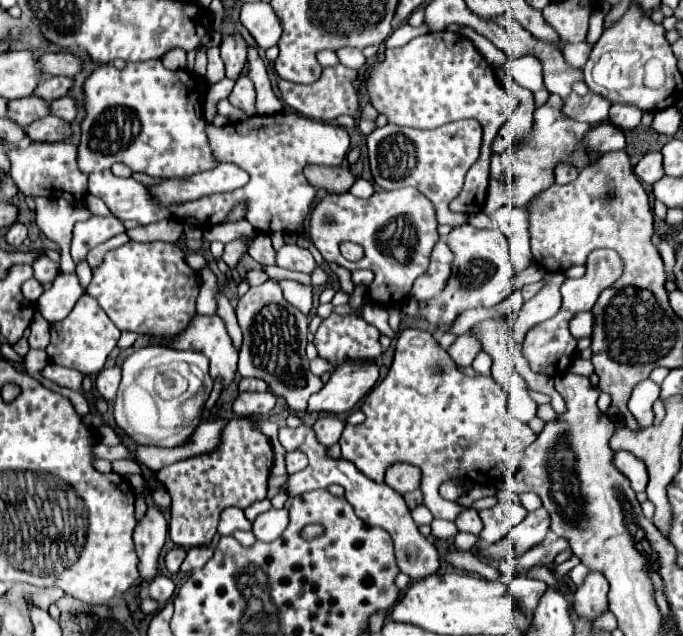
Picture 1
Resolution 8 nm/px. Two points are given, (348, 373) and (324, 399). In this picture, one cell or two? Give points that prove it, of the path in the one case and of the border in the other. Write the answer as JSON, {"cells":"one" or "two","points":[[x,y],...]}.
{"cells":"one","points":[[335,389]]}

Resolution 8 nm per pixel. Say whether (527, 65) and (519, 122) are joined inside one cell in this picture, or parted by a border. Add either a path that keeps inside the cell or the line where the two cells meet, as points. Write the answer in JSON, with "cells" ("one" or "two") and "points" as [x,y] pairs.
{"cells":"two","points":[[510,71],[510,73],[513,75],[513,78],[515,78],[515,80],[523,88],[529,89],[532,93],[534,93]]}

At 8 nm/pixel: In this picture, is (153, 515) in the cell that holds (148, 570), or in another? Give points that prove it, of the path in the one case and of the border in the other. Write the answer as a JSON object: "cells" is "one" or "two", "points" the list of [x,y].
{"cells":"one","points":[[153,543]]}

